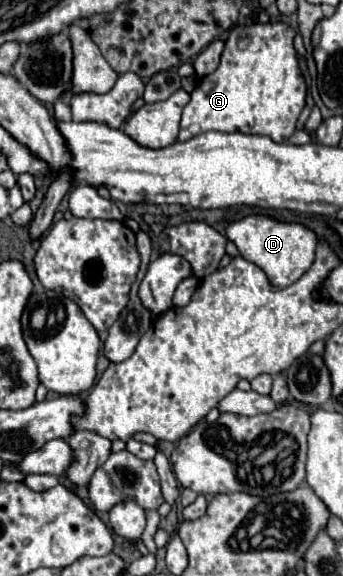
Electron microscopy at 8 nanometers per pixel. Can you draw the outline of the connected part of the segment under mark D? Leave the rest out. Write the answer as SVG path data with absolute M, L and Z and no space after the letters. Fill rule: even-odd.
M247 216L243 220L231 222L227 226L227 238L235 242L235 246L239 248L239 254L245 260L253 262L267 274L269 286L273 290L281 290L297 282L313 264L315 246L317 246L317 236L309 228L301 224L277 222L269 216Z

